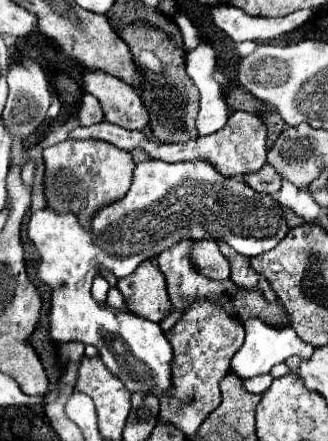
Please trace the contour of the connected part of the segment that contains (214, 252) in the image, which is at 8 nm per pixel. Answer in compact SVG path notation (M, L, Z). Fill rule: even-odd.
M212 238L198 240L190 250L190 260L198 274L212 278L212 280L228 280L230 278L230 264L220 254L218 244Z

